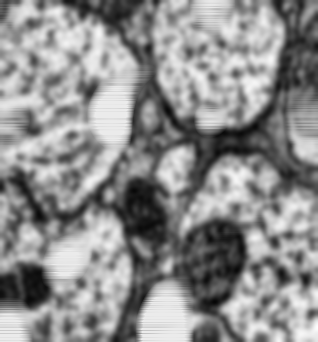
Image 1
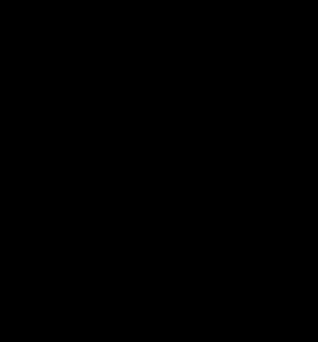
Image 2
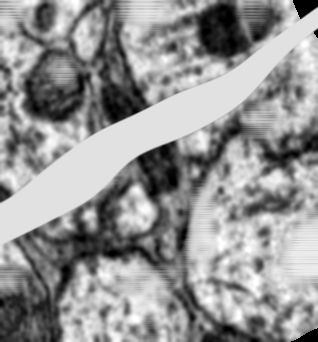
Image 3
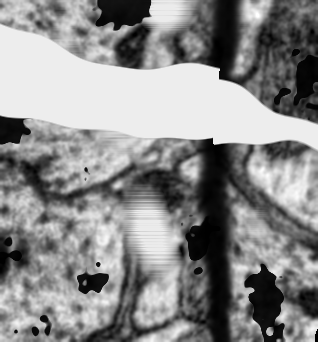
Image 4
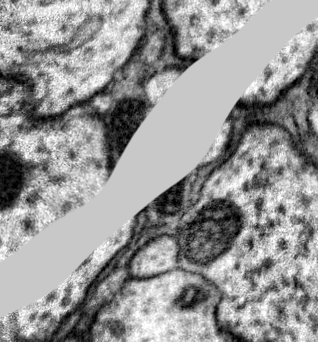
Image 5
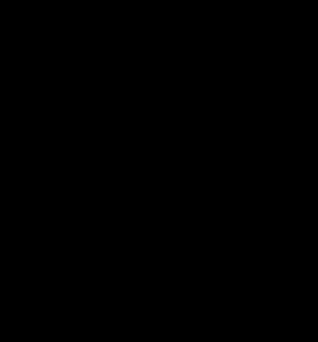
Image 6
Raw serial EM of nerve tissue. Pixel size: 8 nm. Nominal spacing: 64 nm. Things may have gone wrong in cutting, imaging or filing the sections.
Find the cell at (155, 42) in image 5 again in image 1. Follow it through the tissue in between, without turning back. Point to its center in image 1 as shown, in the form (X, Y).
(150, 118)

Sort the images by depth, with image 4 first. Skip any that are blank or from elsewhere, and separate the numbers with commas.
4, 1, 3, 5

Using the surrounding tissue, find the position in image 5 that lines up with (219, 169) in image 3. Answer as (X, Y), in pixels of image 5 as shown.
(73, 97)

